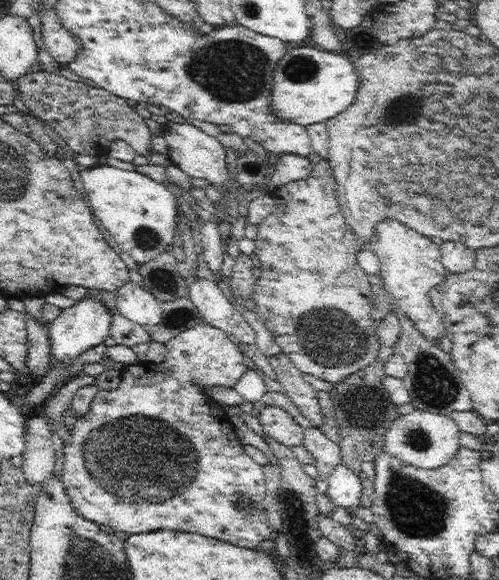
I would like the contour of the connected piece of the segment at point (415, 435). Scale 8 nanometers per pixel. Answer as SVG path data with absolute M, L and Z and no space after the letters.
M415 409L409 414L402 415L396 423L392 424L385 446L391 450L391 453L395 453L412 465L418 465L424 469L436 469L454 460L460 448L463 447L460 432L456 422L450 416Z

